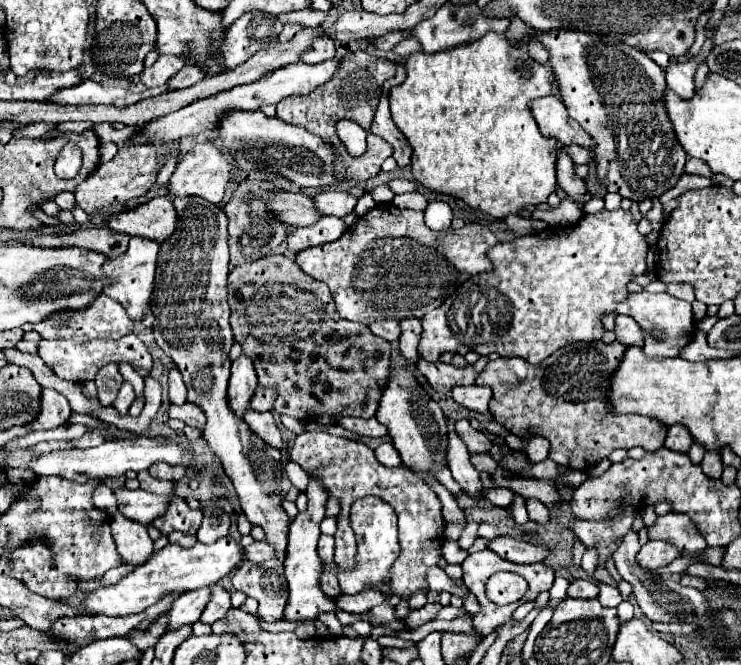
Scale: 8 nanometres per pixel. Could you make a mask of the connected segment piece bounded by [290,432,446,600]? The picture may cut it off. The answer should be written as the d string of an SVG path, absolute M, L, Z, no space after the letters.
M302 432L296 436L296 442L290 450L290 460L300 464L310 476L316 476L316 480L324 486L324 490L338 498L340 502L340 514L338 530L334 534L336 538L336 554L334 562L342 570L352 570L356 564L356 538L350 528L350 506L364 496L380 496L382 500L388 500L388 504L396 510L398 518L398 540L400 544L400 556L390 568L388 574L388 588L390 594L400 596L402 600L408 600L412 594L420 590L428 590L426 572L428 568L436 566L442 558L442 544L444 544L444 518L442 518L442 506L434 490L414 472L408 468L384 468L376 456L374 450L362 442L352 442L346 438L330 436L326 432Z

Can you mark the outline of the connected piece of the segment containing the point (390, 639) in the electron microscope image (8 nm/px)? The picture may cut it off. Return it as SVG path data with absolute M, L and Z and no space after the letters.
M383 635L381 636L377 642L380 646L387 646L387 647L396 647L396 648L409 648L415 646L416 644L412 641L404 641L400 637L394 635Z

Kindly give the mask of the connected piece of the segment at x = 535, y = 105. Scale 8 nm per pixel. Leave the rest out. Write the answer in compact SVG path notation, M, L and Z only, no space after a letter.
M544 96L536 98L528 104L534 120L538 122L540 132L546 138L554 138L562 146L566 144L578 144L582 148L592 148L594 140L582 130L582 126L572 120L566 112L566 106L558 96Z

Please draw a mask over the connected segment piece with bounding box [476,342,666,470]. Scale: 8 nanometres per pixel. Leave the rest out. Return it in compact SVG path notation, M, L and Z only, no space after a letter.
M576 342L552 354L542 364L528 364L522 358L498 358L488 362L476 378L478 386L492 388L490 414L514 436L526 432L540 434L550 442L550 458L566 468L588 470L616 448L634 446L656 452L664 446L666 428L658 420L638 414L612 414L608 404L608 384L622 360L626 346L620 342Z

